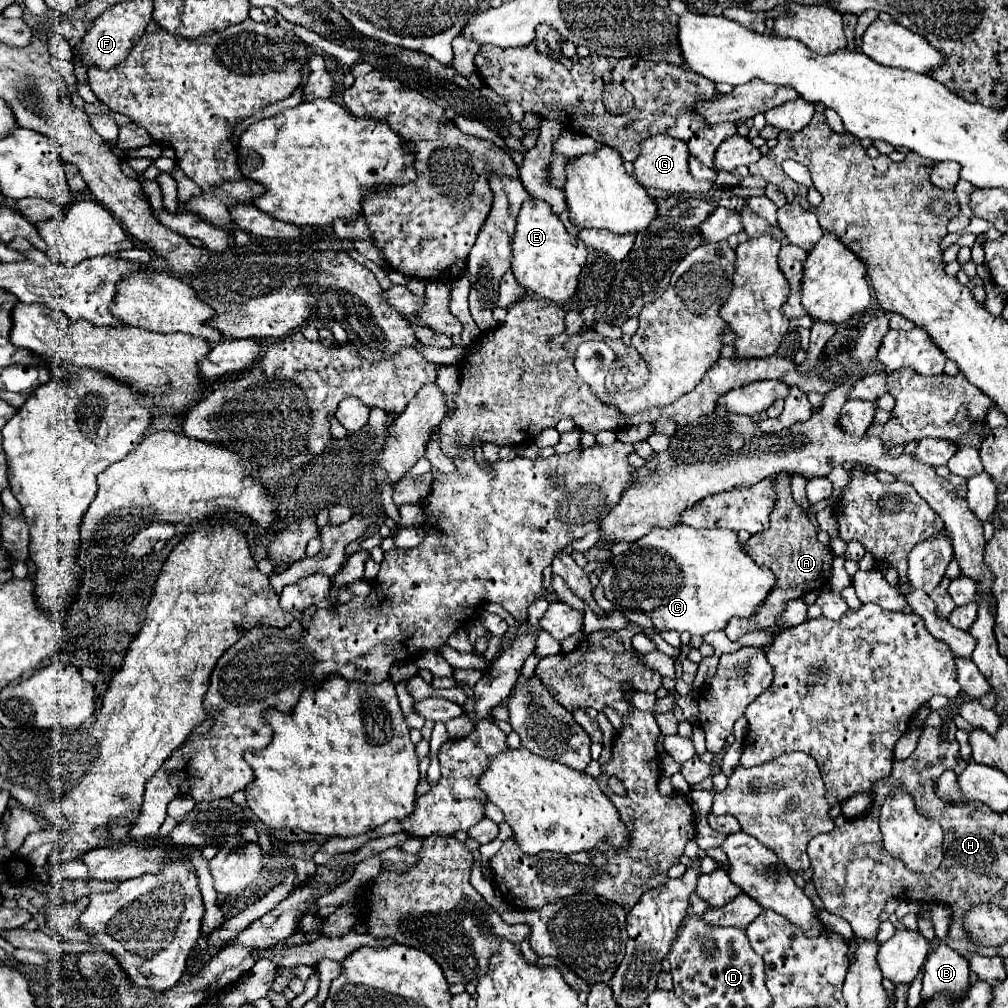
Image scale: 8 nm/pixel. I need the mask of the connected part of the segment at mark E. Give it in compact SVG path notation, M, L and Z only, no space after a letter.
M540 199L524 201L516 231L512 235L512 273L520 285L534 291L536 295L552 301L564 303L568 301L578 285L578 275L586 263L586 245L572 237L558 215L550 211L550 205Z

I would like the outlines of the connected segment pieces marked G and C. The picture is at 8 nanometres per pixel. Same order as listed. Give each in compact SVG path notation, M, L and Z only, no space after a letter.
M654 135L640 143L640 155L634 161L634 177L636 177L636 181L640 181L642 187L662 189L666 193L682 193L682 191L706 193L708 189L712 189L712 183L696 181L694 177L690 177L686 143L680 139L672 139L668 135Z
M684 523L680 525L674 525L670 529L662 529L662 527L654 527L646 537L630 543L628 551L616 555L610 565L606 567L606 571L600 575L600 583L602 583L602 589L604 589L604 595L606 599L618 609L618 611L624 611L624 613L644 613L646 617L650 617L650 621L654 623L654 629L658 631L668 631L668 629L674 629L678 633L682 631L688 631L692 635L706 635L710 631L722 631L728 623L730 617L750 617L756 613L758 605L766 599L768 591L774 587L774 573L770 573L770 569L766 567L758 567L754 565L754 561L750 557L746 557L744 553L744 547L738 543L738 535L736 531L730 531L730 529L692 529Z

